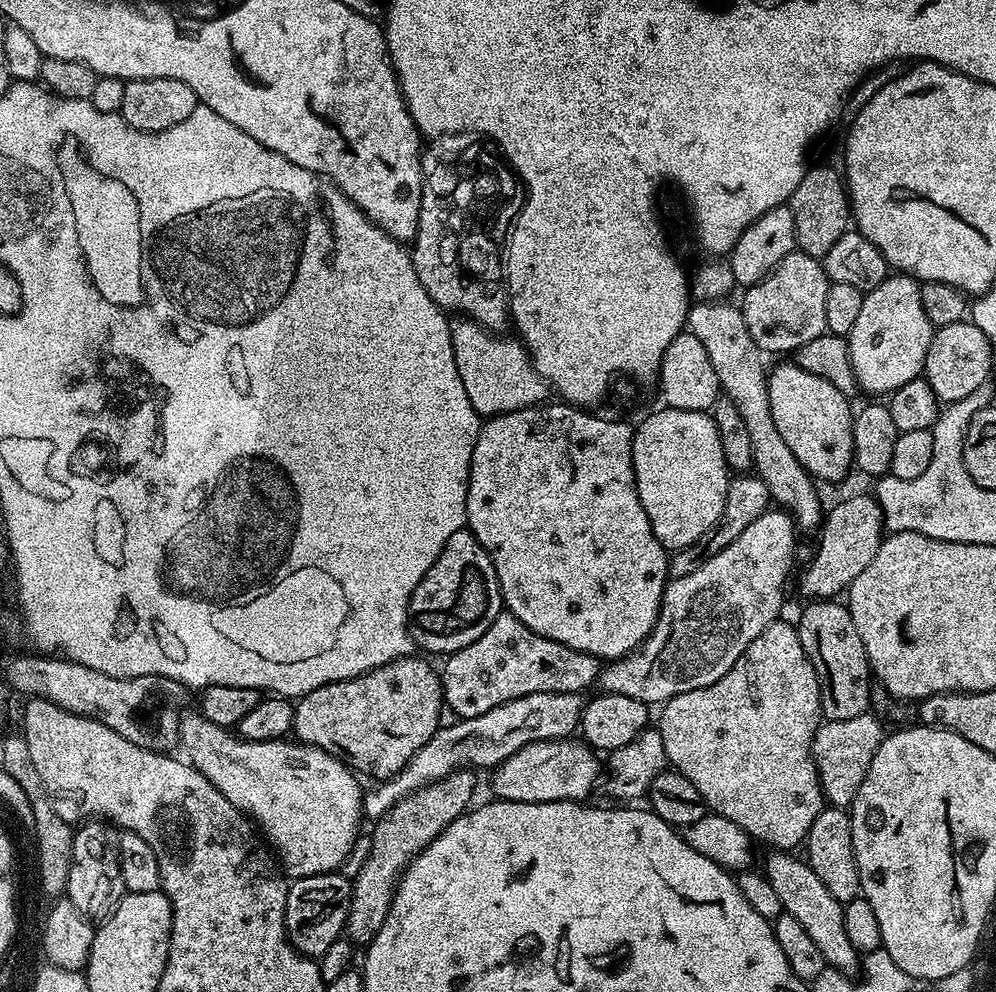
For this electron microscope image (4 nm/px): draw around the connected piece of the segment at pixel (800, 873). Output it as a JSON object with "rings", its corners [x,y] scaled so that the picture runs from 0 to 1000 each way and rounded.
{"rings":[[[775,857],[768,865],[765,878],[770,883],[773,893],[777,893],[781,905],[785,908],[788,920],[797,925],[813,942],[817,954],[825,958],[827,971],[832,976],[840,976],[842,980],[858,981],[864,975],[865,968],[858,954],[853,951],[853,945],[849,942],[849,925],[847,924],[847,912],[843,911],[829,893],[817,881],[817,877],[811,872],[810,866],[803,867],[791,857]]]}

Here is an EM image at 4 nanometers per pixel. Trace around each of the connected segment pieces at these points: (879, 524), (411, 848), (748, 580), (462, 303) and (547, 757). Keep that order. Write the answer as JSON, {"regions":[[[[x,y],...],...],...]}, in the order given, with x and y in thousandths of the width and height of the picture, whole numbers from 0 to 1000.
{"regions":[[[[879,499],[851,502],[830,513],[821,533],[823,549],[815,560],[815,570],[803,581],[803,597],[807,603],[839,603],[844,600],[873,571],[882,550],[890,539],[886,510]]],[[[474,776],[453,778],[448,784],[405,802],[391,819],[374,830],[378,832],[373,835],[373,848],[369,851],[370,863],[358,877],[357,885],[352,888],[353,903],[347,944],[354,953],[369,953],[376,942],[384,938],[384,929],[388,929],[398,893],[406,876],[410,874],[411,867],[415,867],[424,856],[432,853],[432,849],[436,849],[436,845],[440,845],[440,841],[444,841],[444,837],[452,833],[452,829],[471,818],[475,809],[474,801],[478,798],[478,782],[479,779]]],[[[786,514],[766,516],[760,524],[753,526],[753,530],[749,530],[749,534],[745,534],[745,538],[741,538],[741,542],[737,542],[737,546],[733,546],[733,550],[729,550],[721,558],[717,558],[717,563],[705,567],[705,571],[701,571],[701,575],[697,575],[697,579],[689,579],[689,583],[680,585],[672,584],[671,590],[667,592],[663,622],[659,625],[659,630],[655,632],[653,639],[644,647],[642,653],[638,653],[623,665],[613,666],[605,674],[605,697],[624,700],[629,704],[641,704],[641,708],[652,712],[663,712],[667,707],[677,704],[681,700],[689,700],[689,696],[701,696],[721,688],[721,683],[725,683],[725,679],[732,677],[737,671],[737,667],[741,667],[741,663],[745,663],[749,651],[753,651],[753,647],[757,647],[757,643],[761,643],[761,639],[765,639],[765,635],[769,635],[769,631],[773,631],[784,620],[783,612],[787,609],[787,588],[790,587],[791,576],[795,573],[795,559],[799,556],[799,540],[801,541],[799,526],[792,517]]],[[[422,210],[420,232],[417,242],[413,243],[412,253],[420,284],[428,288],[428,296],[432,296],[432,300],[436,300],[447,316],[465,317],[469,322],[479,323],[495,337],[511,334],[512,307],[508,290],[482,290],[482,286],[470,286],[470,282],[462,282],[462,278],[458,278],[458,266],[454,266],[454,258],[458,258],[458,254],[454,254],[454,238],[450,238],[450,230],[446,230],[446,218],[442,218],[442,214]]],[[[582,744],[532,748],[532,752],[524,752],[520,760],[512,760],[512,764],[493,775],[493,801],[499,806],[512,808],[589,807],[590,801],[597,796],[602,782],[604,786],[604,766],[601,764],[603,765]]]]}

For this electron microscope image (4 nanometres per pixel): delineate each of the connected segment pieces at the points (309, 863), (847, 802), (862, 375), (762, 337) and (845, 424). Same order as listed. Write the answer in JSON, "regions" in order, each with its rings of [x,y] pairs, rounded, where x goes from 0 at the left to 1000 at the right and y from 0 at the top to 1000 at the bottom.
{"regions":[[[[182,715],[180,753],[189,758],[190,770],[199,775],[228,806],[251,824],[274,855],[288,884],[301,886],[338,878],[355,855],[364,828],[364,793],[354,775],[334,759],[298,746],[248,746],[232,735],[211,728],[200,718]]],[[[874,720],[861,724],[827,726],[824,729],[815,749],[815,763],[819,766],[827,805],[832,811],[846,816],[855,811],[861,800],[861,792],[865,792],[865,784],[869,784],[869,776],[873,776],[873,768],[878,768],[878,760],[882,760],[882,752],[889,741],[889,731]]],[[[894,276],[881,290],[867,296],[857,333],[849,341],[860,388],[871,395],[901,395],[910,385],[925,382],[937,329],[926,313],[924,286],[917,279]]],[[[802,252],[789,256],[774,276],[760,286],[746,291],[745,314],[749,321],[749,333],[762,349],[764,356],[798,356],[809,345],[831,335],[829,329],[829,296],[832,288],[827,267],[820,259]]],[[[792,365],[777,370],[771,376],[773,417],[777,417],[777,429],[785,436],[789,450],[793,450],[797,462],[805,466],[812,480],[820,485],[844,485],[857,472],[855,455],[857,438],[852,400],[846,399],[829,381],[813,377],[802,367]]]]}

